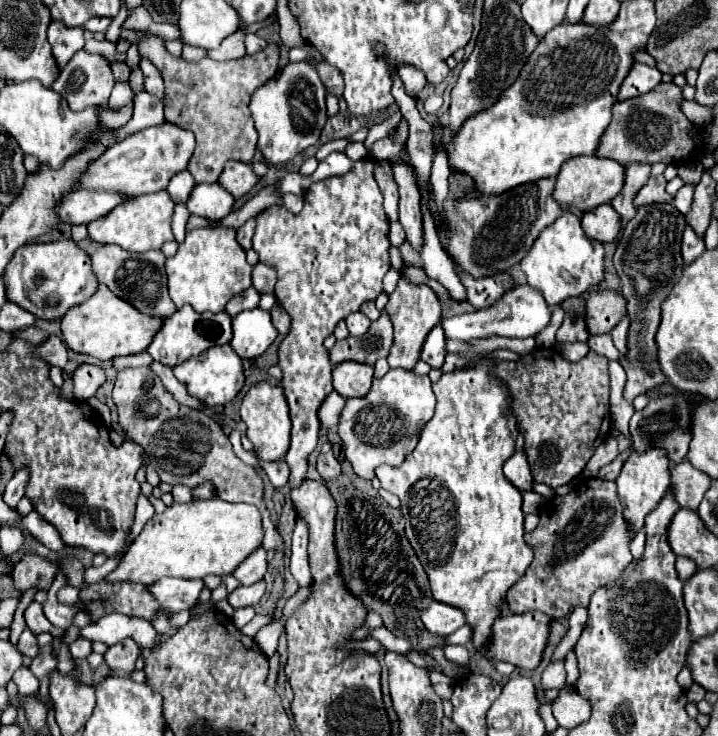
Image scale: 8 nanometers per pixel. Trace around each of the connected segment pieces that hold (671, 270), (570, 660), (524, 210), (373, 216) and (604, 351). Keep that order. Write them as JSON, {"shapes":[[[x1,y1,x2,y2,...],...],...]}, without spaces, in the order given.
{"shapes":[[[644,204,638,208,636,216,626,224,618,240,618,248,614,254,614,268,620,276,622,294,628,300,628,318,630,318,630,332,628,332,630,352,626,360,620,360,620,364,628,374,624,400,628,400,630,404,634,402,636,396,666,382,658,364,658,350,654,336,660,324,660,304,684,270,684,262,680,256,680,240,684,226,686,220,674,208,674,204]],[[570,650,570,652,566,654,564,666,566,666,566,672,568,672,566,682,568,682,568,686,572,688,572,686,576,684,576,680,578,680,578,662,576,662,576,654,574,654,574,650]],[[542,178,492,196,466,196,458,202,454,202,452,196,448,196,444,208,448,214,450,232,446,234,440,226,442,246,450,256,458,260,458,264,466,272,470,272,476,278,510,270,526,256,540,232,546,226,550,226,556,220,556,216,562,214,562,206,552,198,554,184,556,178]],[[358,160,354,170,344,176,330,176,320,182,314,182,304,192,304,208,300,214,292,214,284,204,274,204,256,216,256,234,254,234,254,250,260,256,262,264,276,268,276,302,288,312,292,326,284,336,278,348,278,364,284,372,282,388,290,406,292,420,292,442,286,454,286,462,290,466,290,488,298,488,306,480,308,472,308,456,316,448,318,442,318,404,322,404,322,396,328,396,332,388,332,368,330,354,324,348,324,340,334,332,340,318,346,318,350,312,356,312,362,302,376,300,382,292,382,278,390,268,388,260,388,218,382,208,382,192,372,176,372,160]],[[594,334,588,338,588,346,592,352,600,356,608,356,610,360,618,360,618,350,614,348,610,334]]]}

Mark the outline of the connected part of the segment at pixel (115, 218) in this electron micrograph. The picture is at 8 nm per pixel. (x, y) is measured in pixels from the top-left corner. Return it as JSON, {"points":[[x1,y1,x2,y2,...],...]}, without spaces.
{"points":[[160,190,154,194,138,196,138,198,126,198,120,206,116,206,106,216,92,220,88,224,90,238,102,244,118,244,126,250,134,252,146,252,146,250,158,250,164,242,174,240,172,234,172,216,174,216,176,202,170,198,168,190]]}

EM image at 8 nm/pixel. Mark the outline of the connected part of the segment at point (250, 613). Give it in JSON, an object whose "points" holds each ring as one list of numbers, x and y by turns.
{"points":[[244,606,244,608,238,608,238,610,234,610,234,616,232,616,232,620,234,620,234,624,236,624,236,628,244,628,252,618,254,618,254,608,252,606]]}

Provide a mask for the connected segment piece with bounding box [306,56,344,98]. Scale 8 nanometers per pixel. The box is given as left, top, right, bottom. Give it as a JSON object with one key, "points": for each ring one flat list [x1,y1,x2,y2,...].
{"points":[[312,56,306,58,306,60,308,60,308,64,312,64,312,66,318,70,318,76,320,76,320,80,324,82,326,90,328,90,330,94,334,94,336,98,342,98,342,90,344,90,342,72,338,72,336,68,330,68,330,64,326,64,326,62,314,60]]}

